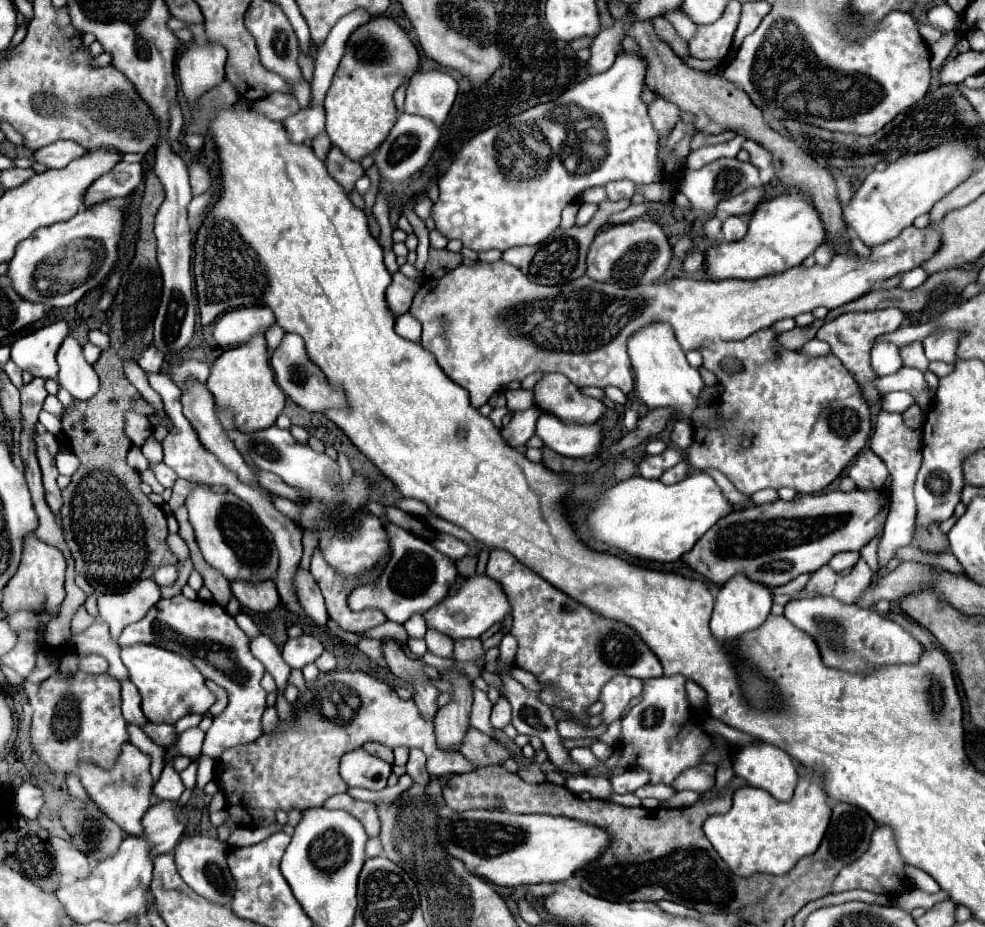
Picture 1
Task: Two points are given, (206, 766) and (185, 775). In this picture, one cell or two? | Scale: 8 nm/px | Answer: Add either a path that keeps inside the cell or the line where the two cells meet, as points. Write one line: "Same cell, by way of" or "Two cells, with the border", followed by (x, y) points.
Two cells, with the border (195, 788), (198, 779), (198, 762)

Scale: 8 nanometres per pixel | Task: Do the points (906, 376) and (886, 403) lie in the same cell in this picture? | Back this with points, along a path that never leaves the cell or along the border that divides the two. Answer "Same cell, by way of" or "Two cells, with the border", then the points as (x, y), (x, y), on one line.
Two cells, with the border (881, 397), (883, 395), (887, 395), (887, 393), (892, 393), (895, 391), (906, 391), (914, 397), (916, 404)

